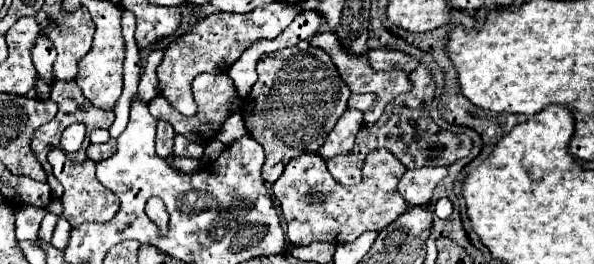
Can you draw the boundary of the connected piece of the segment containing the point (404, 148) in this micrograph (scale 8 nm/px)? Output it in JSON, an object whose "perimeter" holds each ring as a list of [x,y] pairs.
{"perimeter":[[[419,64],[417,70],[409,74],[413,82],[413,90],[407,94],[397,96],[385,106],[383,116],[375,126],[365,126],[357,132],[355,148],[349,156],[337,156],[327,160],[327,168],[339,184],[357,184],[361,182],[361,166],[363,156],[373,152],[373,148],[393,148],[393,154],[409,168],[421,166],[451,166],[455,160],[465,158],[471,148],[473,140],[465,134],[453,134],[449,130],[439,128],[431,118],[431,102],[435,98],[435,80],[427,64]]]}

